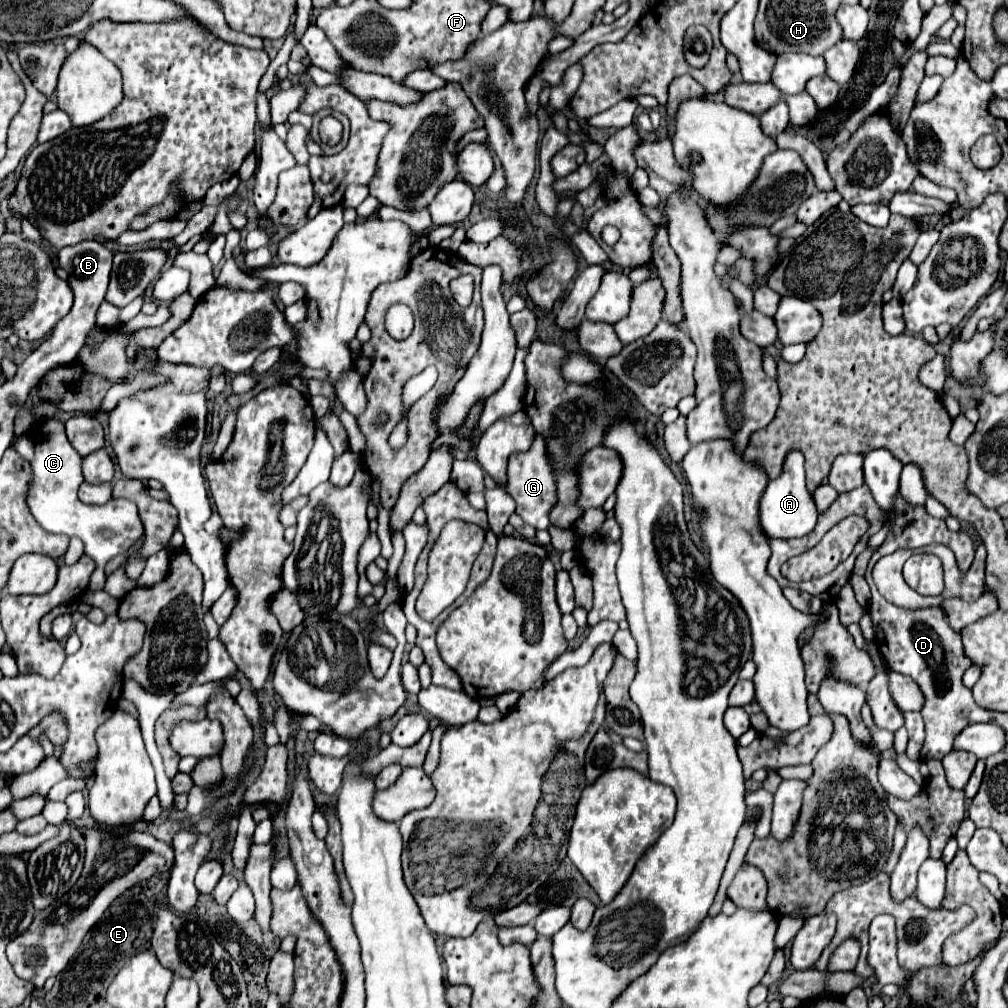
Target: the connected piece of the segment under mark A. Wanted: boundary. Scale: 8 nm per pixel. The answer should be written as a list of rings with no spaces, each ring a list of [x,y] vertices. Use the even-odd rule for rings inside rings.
[[[796,450],[788,452],[786,460],[784,460],[784,468],[782,474],[768,480],[768,486],[760,498],[760,524],[766,530],[766,534],[770,538],[782,538],[782,540],[790,540],[790,538],[798,538],[798,536],[806,536],[808,532],[812,532],[812,528],[816,526],[816,518],[818,518],[818,510],[816,504],[812,500],[812,494],[806,488],[806,476],[804,476],[804,456]]]

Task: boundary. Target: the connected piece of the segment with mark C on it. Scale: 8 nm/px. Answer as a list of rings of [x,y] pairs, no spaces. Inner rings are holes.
[[[58,418],[38,422],[30,432],[14,438],[14,448],[24,454],[24,458],[32,464],[32,478],[28,482],[26,502],[30,512],[38,520],[38,524],[52,534],[76,536],[84,542],[84,550],[90,558],[94,558],[96,569],[100,575],[92,575],[88,589],[92,591],[104,589],[106,575],[102,575],[104,566],[110,558],[128,552],[144,534],[144,526],[140,524],[138,508],[132,500],[112,498],[106,504],[84,504],[78,500],[76,492],[82,484],[80,476],[80,454],[72,448],[66,438],[64,422]]]

